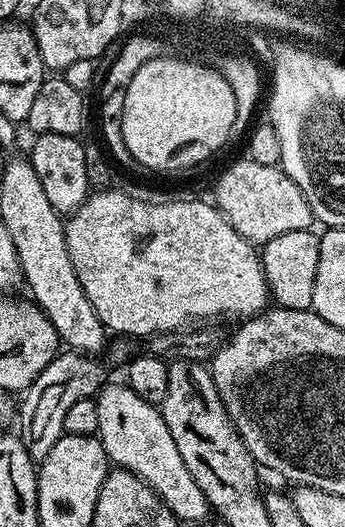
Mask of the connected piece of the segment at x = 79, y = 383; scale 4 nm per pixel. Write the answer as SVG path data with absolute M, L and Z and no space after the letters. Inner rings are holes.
M71 349L57 354L55 359L38 373L38 377L28 386L28 390L23 392L24 399L18 403L18 419L20 415L20 428L18 434L24 441L26 453L33 461L41 461L54 448L58 439L66 434L66 412L83 399L91 399L99 392L102 383L96 378L100 371L96 368L97 360L93 356L83 354Z

